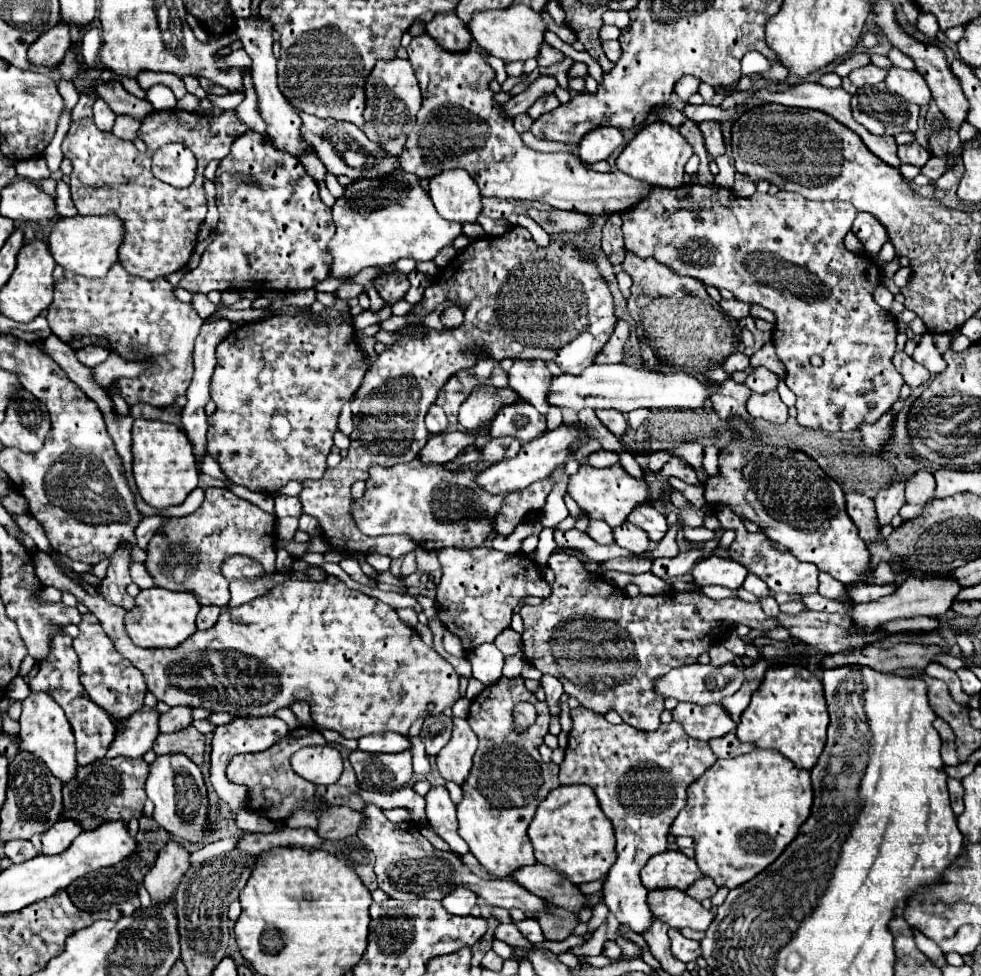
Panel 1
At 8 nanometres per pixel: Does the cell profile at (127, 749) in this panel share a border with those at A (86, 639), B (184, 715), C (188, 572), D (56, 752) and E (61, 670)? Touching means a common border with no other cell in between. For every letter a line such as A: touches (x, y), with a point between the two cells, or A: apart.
A: touches (128, 715)
B: touches (157, 724)
C: apart
D: apart
E: touches (112, 739)

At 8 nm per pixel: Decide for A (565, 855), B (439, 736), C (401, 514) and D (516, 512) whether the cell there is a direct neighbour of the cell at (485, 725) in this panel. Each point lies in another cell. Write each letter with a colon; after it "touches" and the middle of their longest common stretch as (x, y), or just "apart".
A: touches (532, 819)
B: apart
C: apart
D: apart

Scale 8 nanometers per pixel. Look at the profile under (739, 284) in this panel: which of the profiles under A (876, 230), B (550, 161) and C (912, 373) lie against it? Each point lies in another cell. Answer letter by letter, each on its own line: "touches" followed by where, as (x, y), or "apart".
A: touches (853, 220)
B: touches (637, 202)
C: touches (896, 369)

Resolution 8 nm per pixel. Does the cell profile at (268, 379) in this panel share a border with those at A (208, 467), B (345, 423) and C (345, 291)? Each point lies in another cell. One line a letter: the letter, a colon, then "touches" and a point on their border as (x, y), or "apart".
A: touches (217, 463)
B: touches (341, 410)
C: touches (341, 300)

